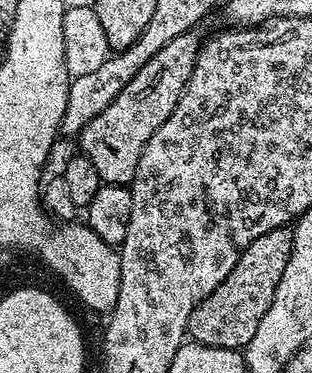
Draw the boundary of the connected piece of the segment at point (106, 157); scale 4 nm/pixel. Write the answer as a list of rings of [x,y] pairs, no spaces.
[[[197,30],[180,33],[180,37],[168,41],[168,45],[164,45],[164,49],[160,49],[160,53],[156,53],[156,57],[152,57],[152,61],[148,61],[148,65],[144,65],[144,69],[140,69],[140,73],[136,73],[132,81],[128,81],[128,85],[124,85],[116,99],[102,113],[96,113],[96,117],[92,117],[88,125],[84,125],[80,136],[80,151],[88,157],[88,161],[92,161],[92,166],[96,173],[100,173],[103,184],[128,185],[136,177],[136,165],[140,165],[140,153],[144,153],[144,145],[148,145],[152,133],[156,133],[156,129],[160,129],[160,125],[168,121],[172,109],[176,109],[180,101],[182,88],[188,85],[188,77],[192,77],[192,69],[198,60],[198,50],[204,42],[203,36],[198,34]]]

